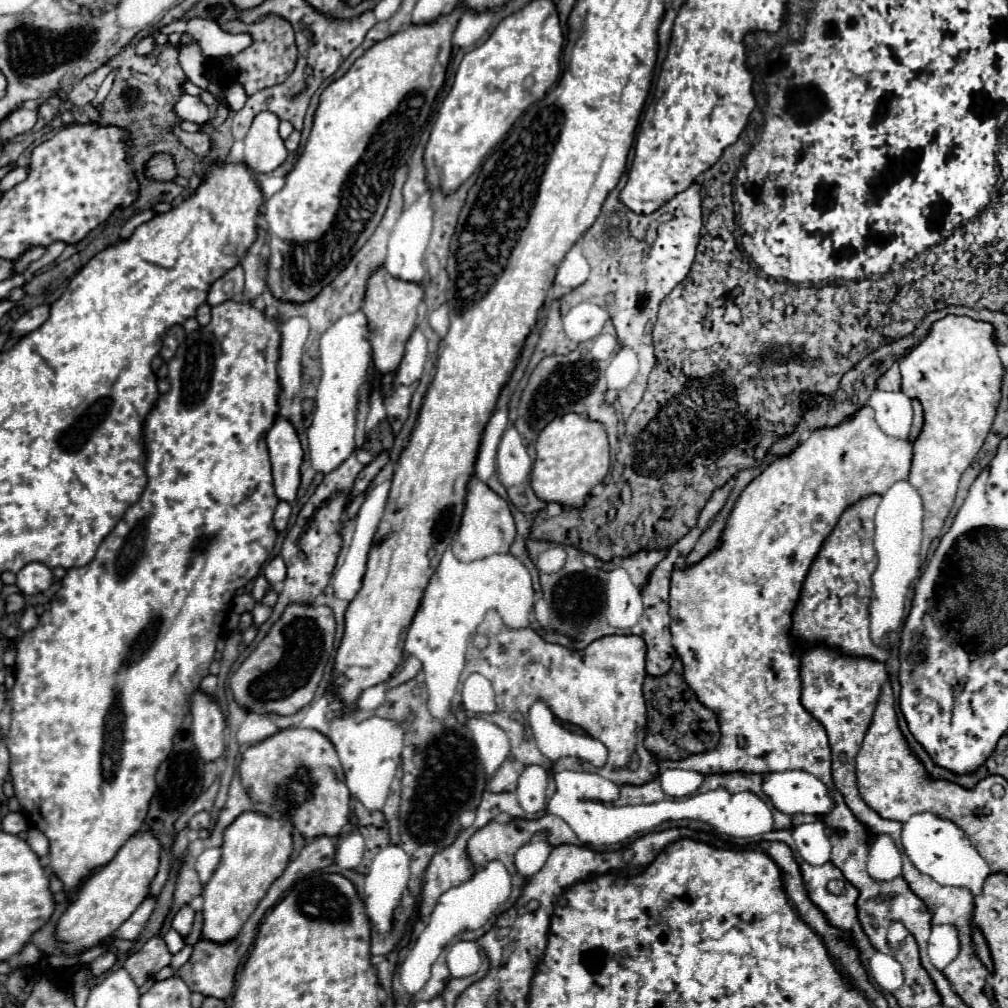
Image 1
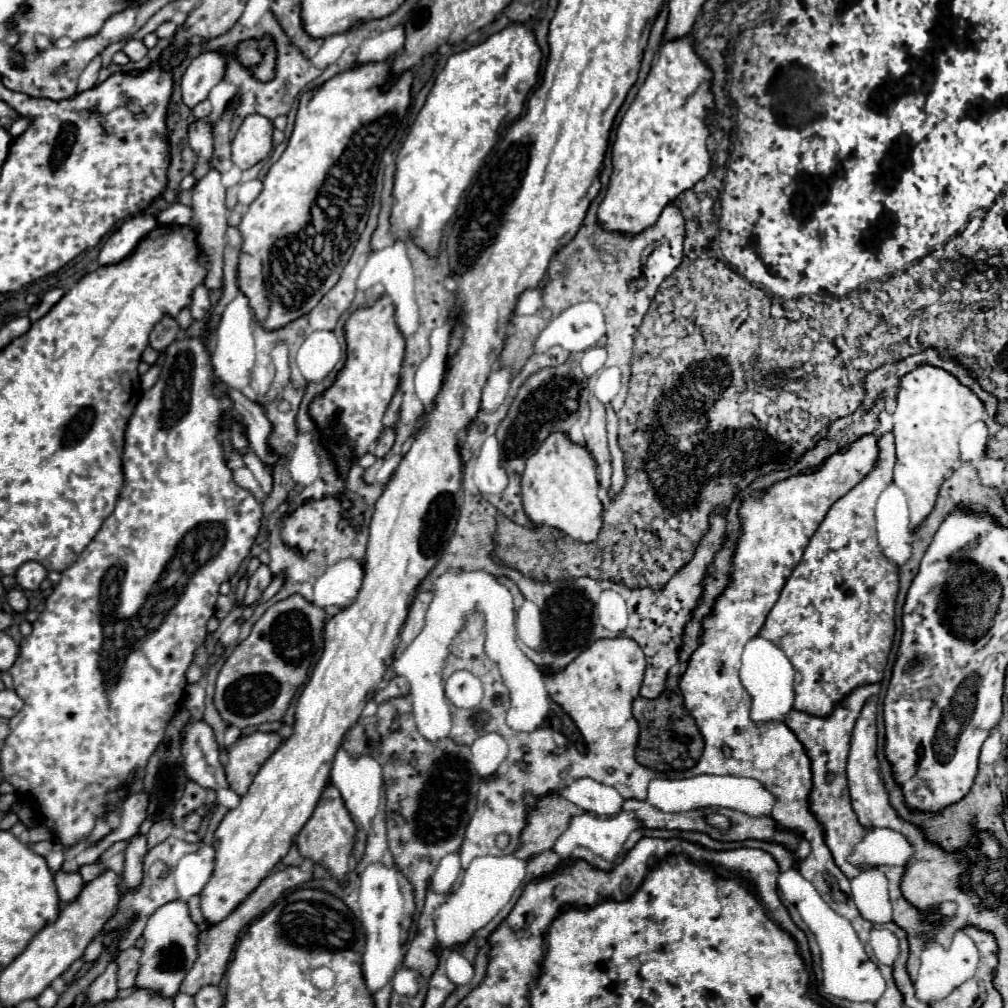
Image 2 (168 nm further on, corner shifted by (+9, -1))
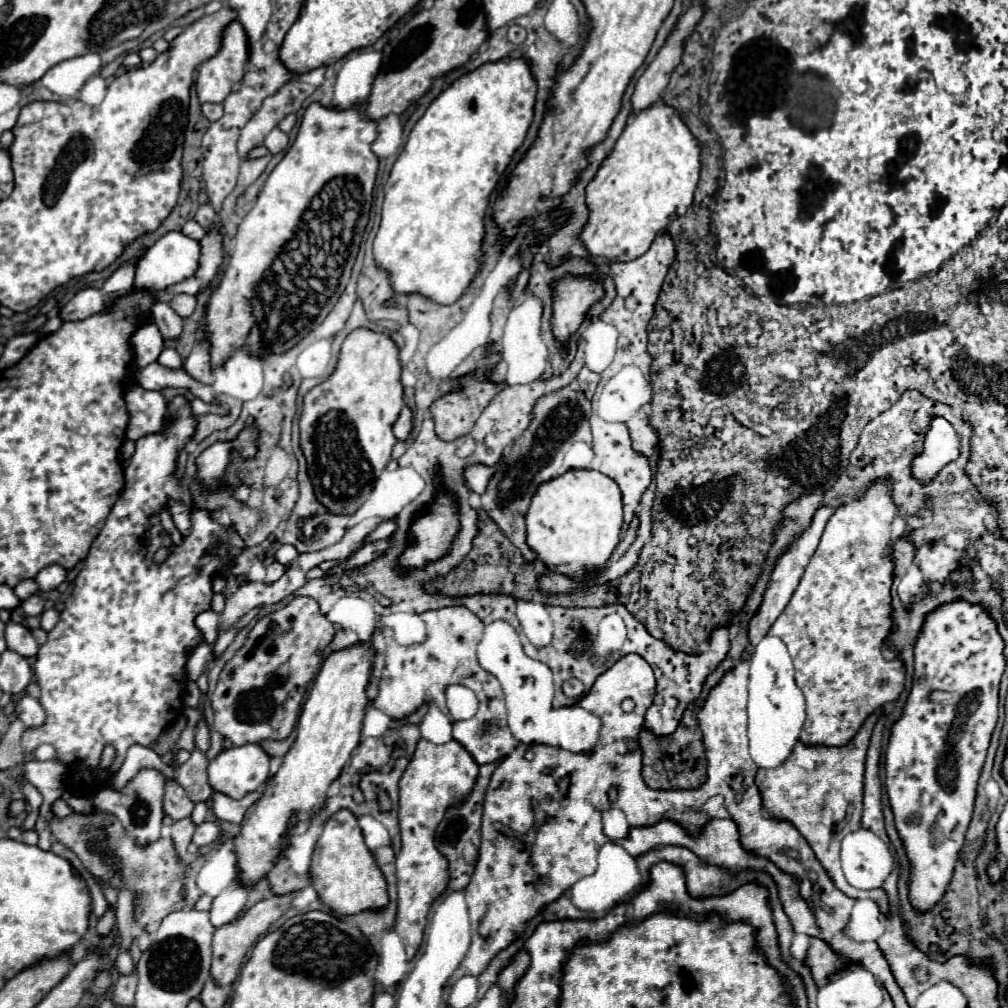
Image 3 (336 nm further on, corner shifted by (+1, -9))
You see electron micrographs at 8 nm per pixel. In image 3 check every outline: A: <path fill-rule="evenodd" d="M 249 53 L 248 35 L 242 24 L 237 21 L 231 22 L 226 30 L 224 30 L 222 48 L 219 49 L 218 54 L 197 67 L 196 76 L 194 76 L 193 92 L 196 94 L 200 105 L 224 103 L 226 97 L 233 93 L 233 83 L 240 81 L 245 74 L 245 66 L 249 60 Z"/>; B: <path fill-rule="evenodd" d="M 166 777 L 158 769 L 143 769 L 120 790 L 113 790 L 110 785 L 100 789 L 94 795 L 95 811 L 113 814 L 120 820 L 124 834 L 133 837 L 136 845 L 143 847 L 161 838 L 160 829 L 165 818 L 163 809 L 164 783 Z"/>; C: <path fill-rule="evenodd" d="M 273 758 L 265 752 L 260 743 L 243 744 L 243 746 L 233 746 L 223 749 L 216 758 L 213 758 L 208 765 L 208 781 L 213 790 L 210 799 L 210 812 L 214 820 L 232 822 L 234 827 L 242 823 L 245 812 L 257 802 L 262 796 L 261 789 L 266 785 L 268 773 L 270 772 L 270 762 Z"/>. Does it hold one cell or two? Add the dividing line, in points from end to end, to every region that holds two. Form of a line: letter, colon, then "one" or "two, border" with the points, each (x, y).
A: one
B: one
C: two, border (260, 790), (258, 789), (238, 799), (216, 789), (213, 791)

